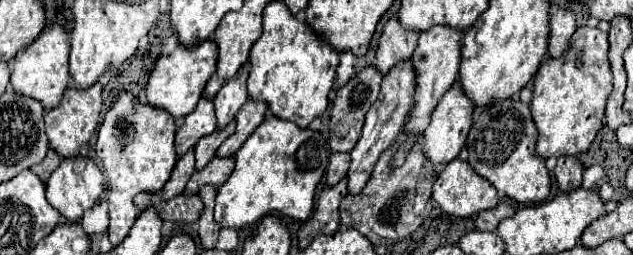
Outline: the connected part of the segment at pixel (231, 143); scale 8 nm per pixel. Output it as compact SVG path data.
M247 99L235 117L235 121L237 121L235 133L223 141L223 145L217 149L217 155L219 157L233 155L247 141L247 137L261 125L267 111L269 111L269 105L265 105L265 101Z

